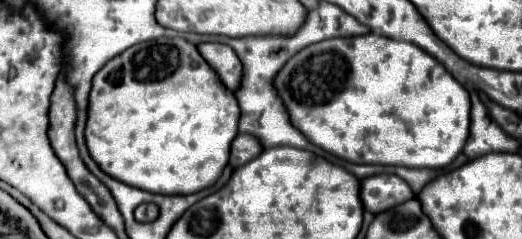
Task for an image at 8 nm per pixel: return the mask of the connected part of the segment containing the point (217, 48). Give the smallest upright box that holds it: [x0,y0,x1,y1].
[197,42,243,90]

